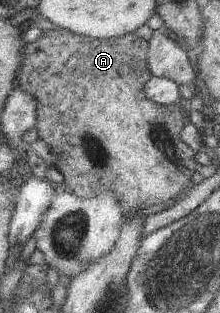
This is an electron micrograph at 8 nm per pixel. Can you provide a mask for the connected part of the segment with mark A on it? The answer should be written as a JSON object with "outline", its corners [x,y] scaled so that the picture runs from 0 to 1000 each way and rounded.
{"outline":[[[305,93],[200,99],[186,118],[118,141],[109,214],[82,227],[77,268],[136,294],[173,326],[168,415],[177,444],[241,470],[264,511],[250,534],[291,556],[295,581],[368,633],[505,607],[550,649],[573,696],[645,681],[645,661],[818,636],[873,604],[873,565],[923,550],[891,518],[891,486],[827,450],[850,361],[809,335],[732,339],[659,300],[659,272],[695,243],[677,217],[677,131],[609,109],[550,121],[441,128]]]}

